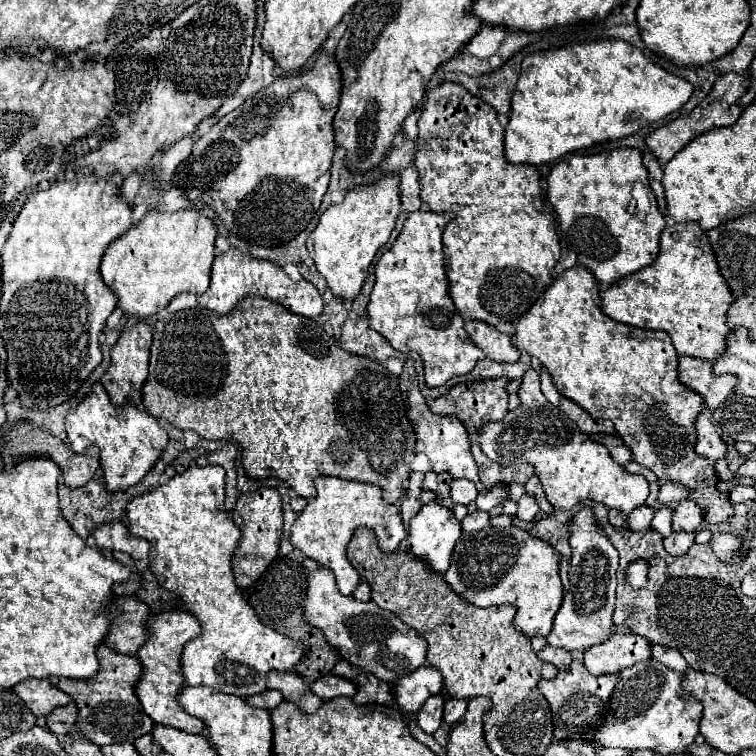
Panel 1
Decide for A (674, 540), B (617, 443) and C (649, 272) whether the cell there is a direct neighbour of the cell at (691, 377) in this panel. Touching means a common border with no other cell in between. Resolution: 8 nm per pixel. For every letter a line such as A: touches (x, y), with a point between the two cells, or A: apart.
A: apart
B: apart
C: touches (697, 357)

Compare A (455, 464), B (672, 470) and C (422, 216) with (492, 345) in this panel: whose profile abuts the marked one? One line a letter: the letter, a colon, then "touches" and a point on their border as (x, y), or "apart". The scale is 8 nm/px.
A: apart
B: touches (514, 345)
C: touches (473, 340)

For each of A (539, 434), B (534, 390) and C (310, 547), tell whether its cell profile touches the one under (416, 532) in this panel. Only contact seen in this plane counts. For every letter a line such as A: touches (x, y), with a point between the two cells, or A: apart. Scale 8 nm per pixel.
A: apart
B: apart
C: touches (407, 532)

